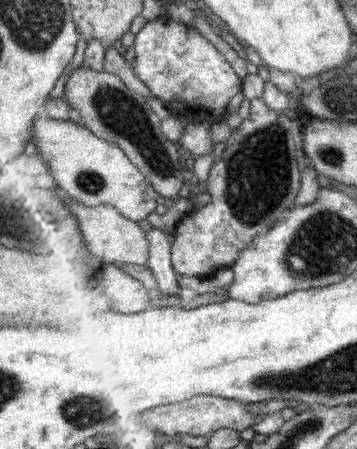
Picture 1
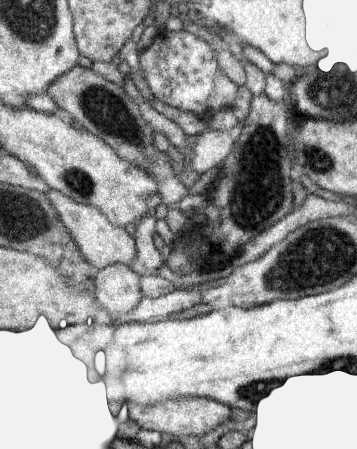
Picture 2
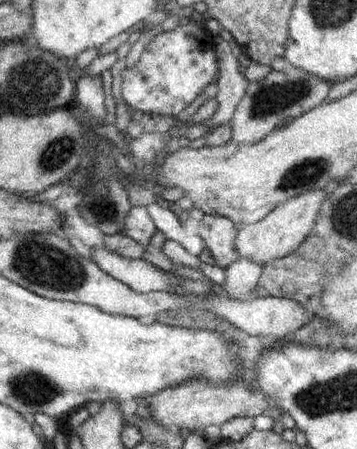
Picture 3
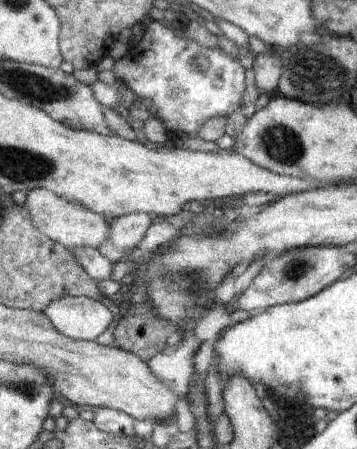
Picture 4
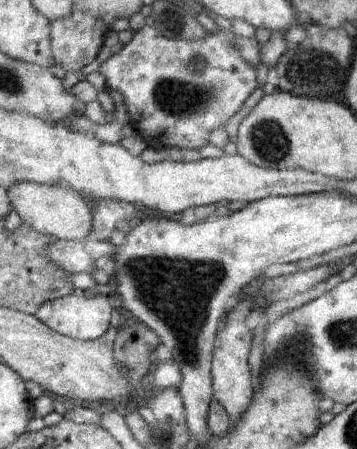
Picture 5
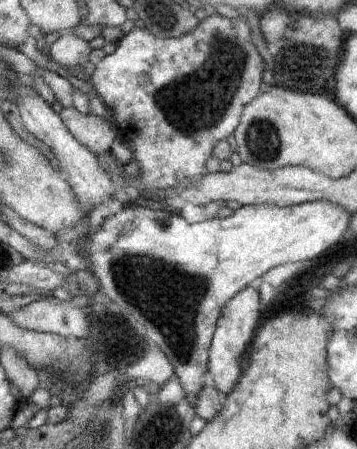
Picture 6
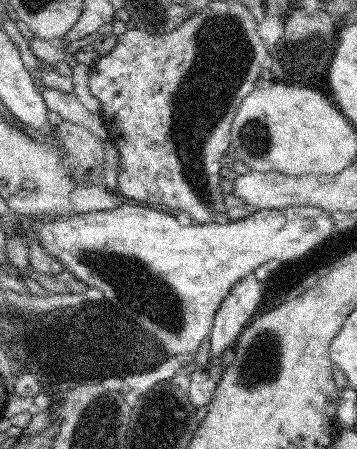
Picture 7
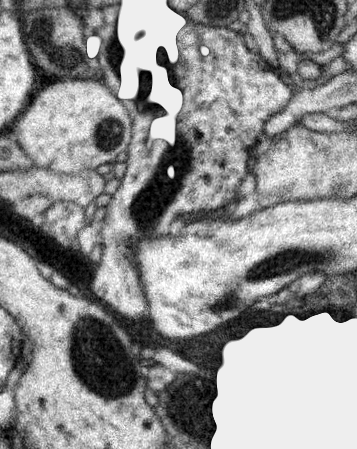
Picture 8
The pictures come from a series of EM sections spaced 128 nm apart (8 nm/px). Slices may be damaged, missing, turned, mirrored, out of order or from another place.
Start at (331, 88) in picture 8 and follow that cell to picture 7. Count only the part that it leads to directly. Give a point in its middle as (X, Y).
(71, 109)

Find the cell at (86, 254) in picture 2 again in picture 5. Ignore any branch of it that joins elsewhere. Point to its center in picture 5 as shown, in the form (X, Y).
(56, 210)

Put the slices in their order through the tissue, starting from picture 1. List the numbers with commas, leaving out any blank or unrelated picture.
1, 2, 3, 4, 5, 6, 7, 8

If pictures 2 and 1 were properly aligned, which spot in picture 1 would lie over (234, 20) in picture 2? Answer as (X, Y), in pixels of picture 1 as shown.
(229, 17)

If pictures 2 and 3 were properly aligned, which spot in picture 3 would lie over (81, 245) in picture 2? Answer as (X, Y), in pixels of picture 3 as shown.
(276, 245)

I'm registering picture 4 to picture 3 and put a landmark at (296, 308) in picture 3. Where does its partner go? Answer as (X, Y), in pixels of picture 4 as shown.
(61, 305)

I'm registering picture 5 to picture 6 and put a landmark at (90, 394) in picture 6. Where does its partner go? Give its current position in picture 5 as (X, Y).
(90, 394)

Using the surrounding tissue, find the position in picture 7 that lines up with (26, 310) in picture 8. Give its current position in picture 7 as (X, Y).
(330, 313)

